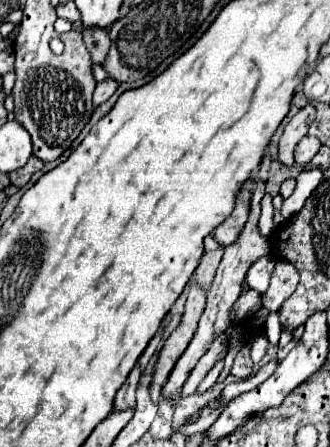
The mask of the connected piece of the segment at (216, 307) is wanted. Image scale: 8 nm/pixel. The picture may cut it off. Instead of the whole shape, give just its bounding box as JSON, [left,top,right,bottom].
[163,177,271,397]

